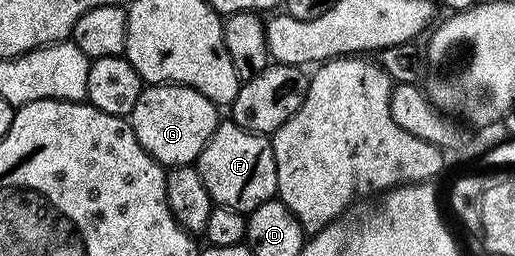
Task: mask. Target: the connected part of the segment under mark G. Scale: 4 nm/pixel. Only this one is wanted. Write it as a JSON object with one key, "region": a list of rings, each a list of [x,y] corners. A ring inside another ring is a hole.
{"region":[[[147,84],[140,99],[136,99],[136,107],[132,107],[128,120],[148,155],[156,158],[163,167],[177,167],[197,162],[200,151],[220,123],[218,113],[219,106],[186,85]]]}

